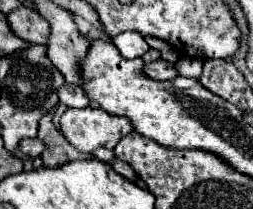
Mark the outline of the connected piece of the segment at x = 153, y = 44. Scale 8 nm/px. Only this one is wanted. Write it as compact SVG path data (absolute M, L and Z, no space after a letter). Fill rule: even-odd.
M145 37L146 42L151 48L157 49L161 53L161 57L175 62L178 59L178 52L166 41L160 40L156 37Z

